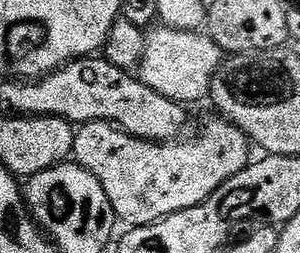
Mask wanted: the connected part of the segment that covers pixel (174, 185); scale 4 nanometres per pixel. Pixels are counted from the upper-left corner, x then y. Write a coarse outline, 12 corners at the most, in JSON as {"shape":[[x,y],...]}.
{"shape":[[221,116],[194,142],[110,122],[74,131],[72,158],[133,228],[196,208],[252,161]]}

